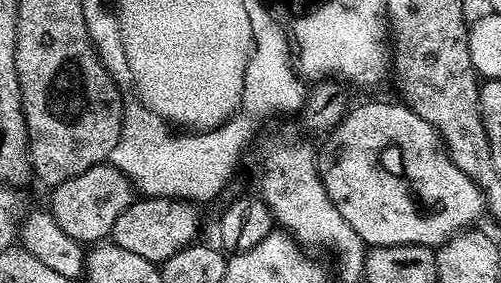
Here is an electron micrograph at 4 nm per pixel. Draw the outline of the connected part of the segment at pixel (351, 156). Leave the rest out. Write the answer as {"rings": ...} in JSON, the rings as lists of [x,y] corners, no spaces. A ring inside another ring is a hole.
{"rings":[[[368,101],[365,105],[358,106],[357,109],[351,109],[349,108],[343,114],[339,124],[329,132],[333,133],[325,139],[324,146],[319,146],[318,164],[320,166],[320,178],[326,187],[326,195],[330,195],[334,207],[338,207],[338,215],[342,215],[342,219],[346,219],[346,223],[350,223],[350,227],[365,246],[422,245],[439,247],[457,234],[475,226],[472,224],[480,216],[482,218],[485,216],[484,197],[480,194],[480,189],[452,162],[451,154],[444,148],[444,140],[436,134],[434,127],[430,127],[430,123],[426,123],[426,119],[414,115],[414,111],[407,105],[403,103],[395,105],[392,101]]]}

